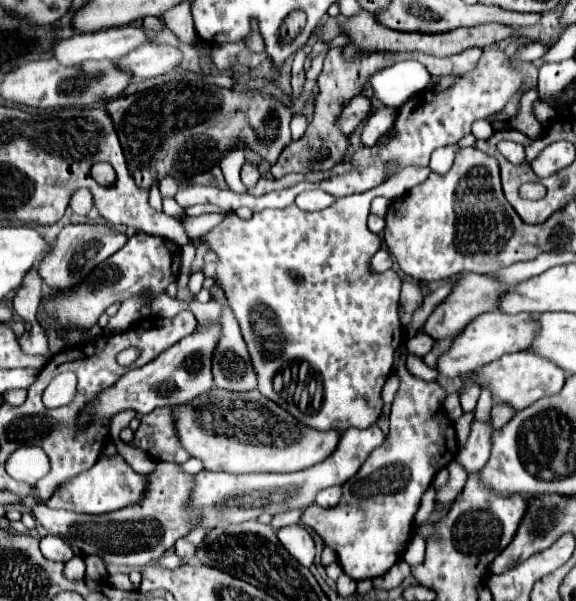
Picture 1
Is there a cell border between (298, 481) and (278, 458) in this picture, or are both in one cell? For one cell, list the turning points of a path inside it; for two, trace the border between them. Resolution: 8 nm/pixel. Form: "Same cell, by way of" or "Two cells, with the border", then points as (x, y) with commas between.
Two cells, with the border (226, 472), (236, 475), (300, 472), (315, 466), (315, 464), (319, 464), (319, 462), (323, 462), (327, 456), (334, 453), (338, 444)

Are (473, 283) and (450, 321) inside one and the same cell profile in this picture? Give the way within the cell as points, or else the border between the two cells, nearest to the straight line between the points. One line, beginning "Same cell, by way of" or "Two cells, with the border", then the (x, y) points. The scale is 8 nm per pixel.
Same cell, by way of (461, 303)

